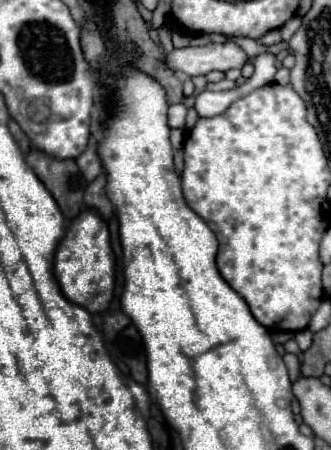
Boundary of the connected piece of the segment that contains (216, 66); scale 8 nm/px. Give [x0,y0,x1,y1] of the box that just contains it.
[166,41,248,77]

